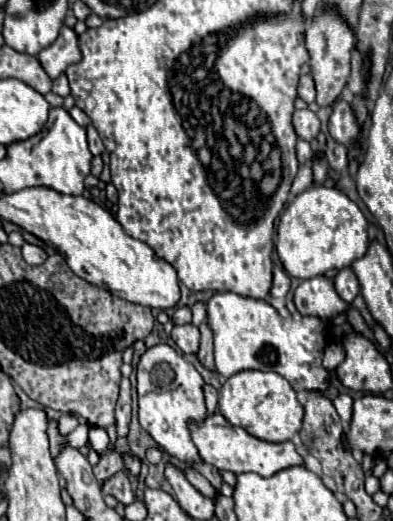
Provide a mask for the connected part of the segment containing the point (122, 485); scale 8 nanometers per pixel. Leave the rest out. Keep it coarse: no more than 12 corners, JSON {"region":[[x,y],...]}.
{"region":[[125,471],[115,473],[101,487],[119,503],[133,501],[133,487]]}

